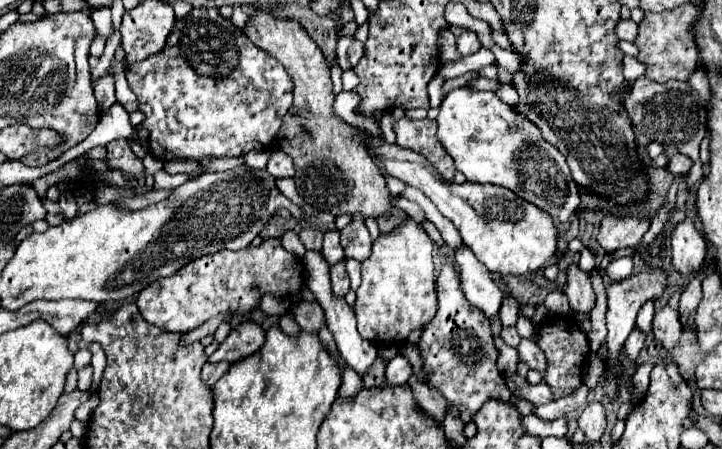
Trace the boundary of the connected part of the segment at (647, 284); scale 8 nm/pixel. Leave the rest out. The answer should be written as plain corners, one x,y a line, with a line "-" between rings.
645,268
621,282
615,282
615,284
609,284
607,286
607,358
609,358
609,366
611,372
621,372
619,364
617,364
617,354
621,352
623,348
623,342
627,340
627,336
631,334
633,326
635,326
635,316
637,312
641,310
641,306
647,302
647,300
657,300
667,288
667,274
659,268

